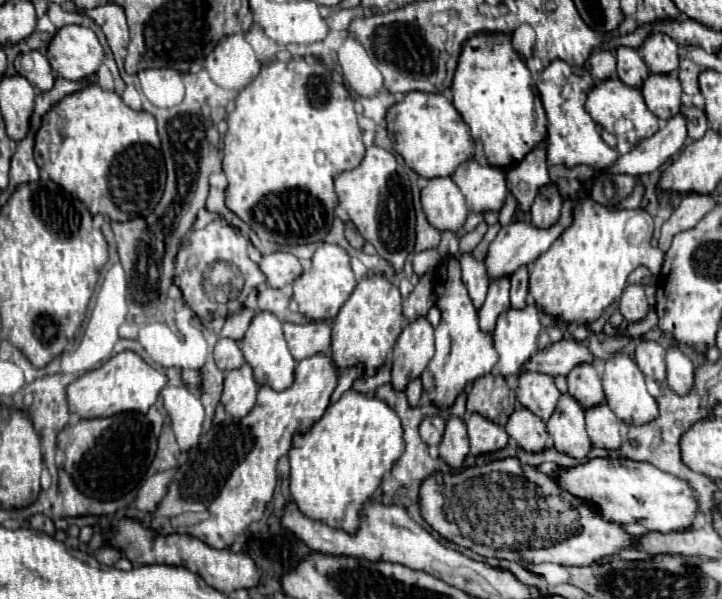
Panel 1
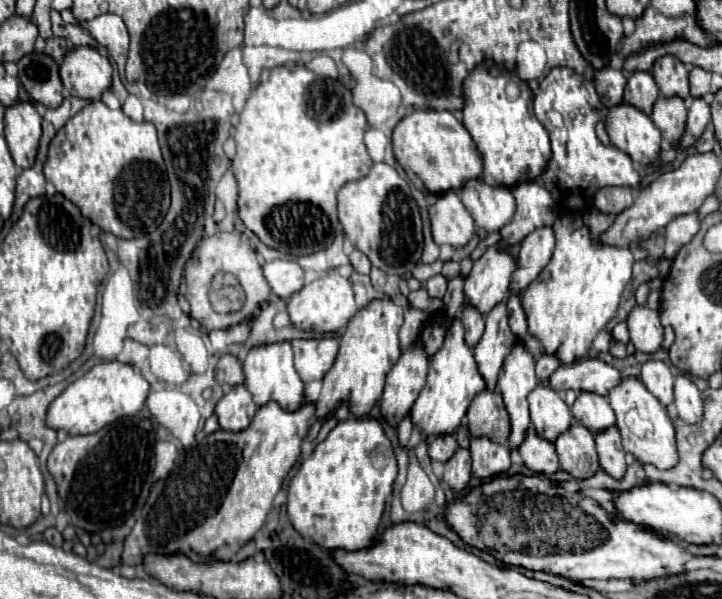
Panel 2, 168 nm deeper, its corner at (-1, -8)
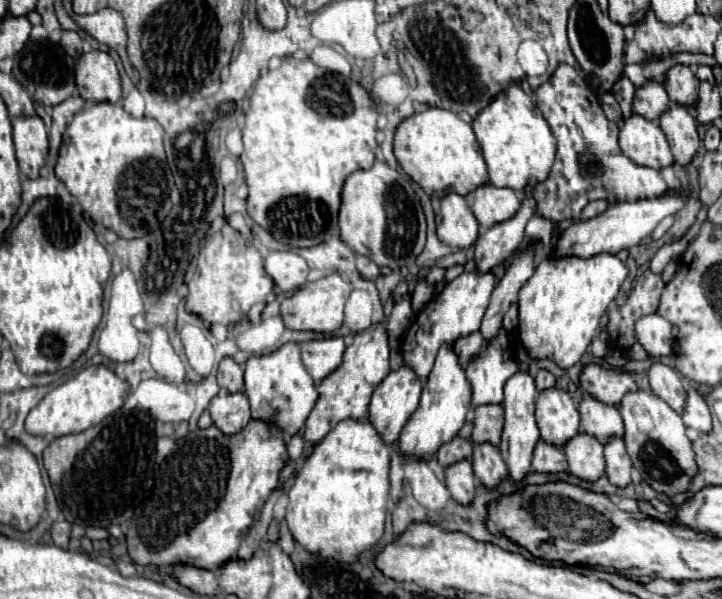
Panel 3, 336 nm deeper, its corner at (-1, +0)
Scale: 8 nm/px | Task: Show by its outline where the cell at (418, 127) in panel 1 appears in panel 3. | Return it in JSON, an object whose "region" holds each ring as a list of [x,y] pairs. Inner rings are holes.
{"region":[[[429,107],[415,113],[411,119],[407,119],[407,123],[399,125],[399,131],[395,133],[395,157],[401,169],[427,195],[455,191],[457,195],[465,197],[467,193],[475,191],[475,187],[489,183],[487,165],[471,125],[461,121],[457,113],[439,107]]]}

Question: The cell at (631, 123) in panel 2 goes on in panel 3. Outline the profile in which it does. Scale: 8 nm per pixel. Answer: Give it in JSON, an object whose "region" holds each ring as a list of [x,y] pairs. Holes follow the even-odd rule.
{"region":[[[637,113],[631,119],[625,119],[619,133],[619,145],[633,163],[643,167],[659,171],[675,163],[661,127]]]}

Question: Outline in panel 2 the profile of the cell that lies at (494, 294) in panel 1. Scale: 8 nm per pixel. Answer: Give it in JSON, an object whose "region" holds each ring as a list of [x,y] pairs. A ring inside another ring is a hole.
{"region":[[[497,303],[485,315],[485,333],[473,349],[479,373],[487,379],[487,389],[495,389],[499,369],[511,349],[511,343],[515,343],[515,335],[509,329],[507,307],[505,303]]]}

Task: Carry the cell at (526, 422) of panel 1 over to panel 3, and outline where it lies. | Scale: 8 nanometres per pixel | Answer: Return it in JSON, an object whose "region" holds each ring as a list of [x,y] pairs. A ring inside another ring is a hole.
{"region":[[[539,441],[531,461],[531,469],[537,473],[563,473],[567,471],[567,457],[563,449]]]}

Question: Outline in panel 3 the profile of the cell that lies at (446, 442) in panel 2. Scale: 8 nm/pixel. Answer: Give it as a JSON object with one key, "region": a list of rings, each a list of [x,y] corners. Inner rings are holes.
{"region":[[[453,437],[449,443],[445,443],[439,451],[437,451],[437,461],[443,465],[443,467],[449,467],[457,461],[471,461],[471,455],[473,455],[473,443],[461,439],[461,437]]]}

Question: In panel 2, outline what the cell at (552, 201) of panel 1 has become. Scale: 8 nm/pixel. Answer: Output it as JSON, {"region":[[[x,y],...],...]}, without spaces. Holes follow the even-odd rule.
{"region":[[[545,225],[529,233],[519,251],[519,263],[523,263],[523,271],[515,275],[515,283],[511,283],[511,291],[523,291],[537,275],[539,271],[549,263],[551,253],[555,247],[555,233],[553,227]]]}

